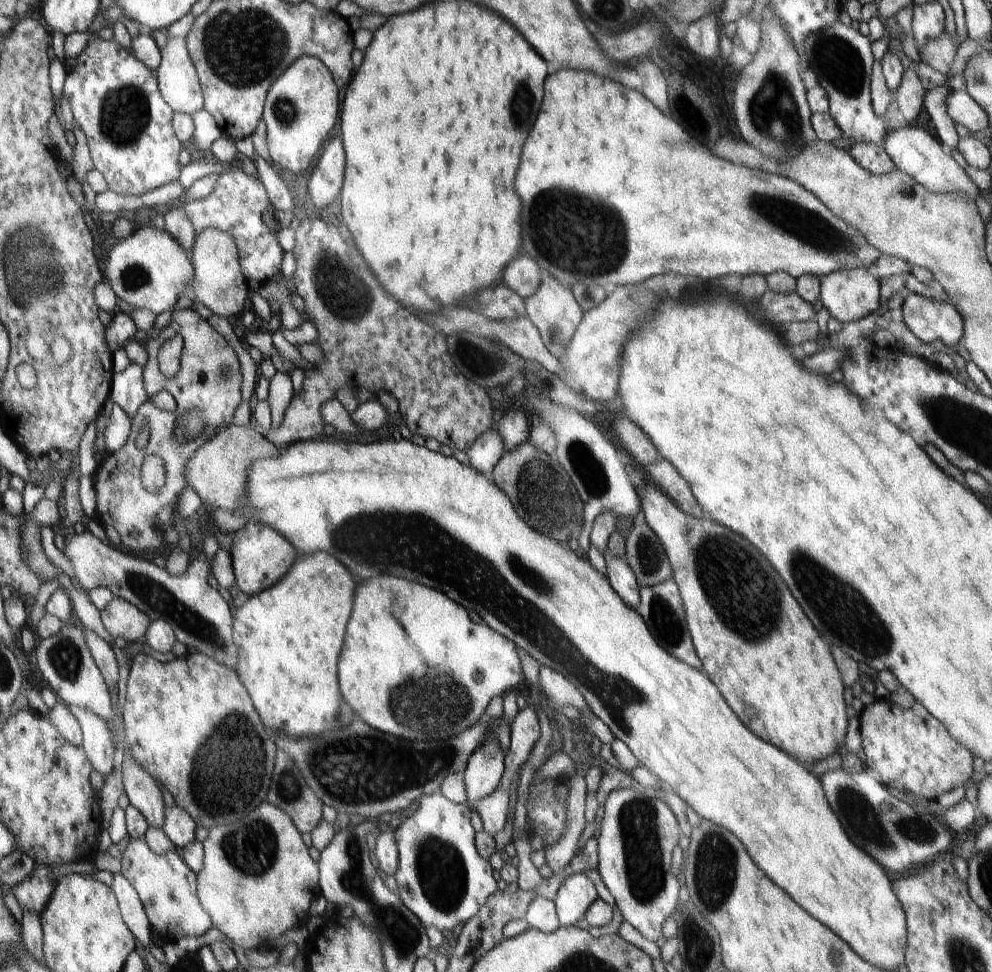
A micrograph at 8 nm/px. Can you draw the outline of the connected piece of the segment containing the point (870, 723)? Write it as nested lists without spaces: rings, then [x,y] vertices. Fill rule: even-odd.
[[[877,699],[875,704],[864,706],[858,716],[862,733],[862,749],[866,756],[864,767],[873,773],[882,784],[906,794],[914,794],[926,801],[934,801],[940,794],[946,794],[954,788],[971,784],[971,776],[974,772],[972,763],[975,756],[960,742],[956,742],[944,728],[944,724],[940,724],[940,720],[928,714],[928,710],[918,701],[915,701],[912,708],[903,709],[898,708],[890,700]]]

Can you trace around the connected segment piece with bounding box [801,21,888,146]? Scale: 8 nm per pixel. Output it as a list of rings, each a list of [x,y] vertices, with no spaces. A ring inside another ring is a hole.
[[[838,21],[830,28],[822,28],[820,32],[808,34],[804,38],[801,52],[808,60],[805,66],[815,72],[818,82],[828,92],[829,113],[840,128],[842,138],[853,141],[853,144],[873,142],[882,146],[888,122],[884,117],[874,114],[871,104],[871,76],[874,64],[871,44],[872,41],[859,30]]]

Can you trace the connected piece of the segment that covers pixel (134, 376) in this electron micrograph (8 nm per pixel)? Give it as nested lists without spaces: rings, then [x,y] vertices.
[[[129,364],[126,370],[113,373],[109,397],[114,405],[120,406],[128,414],[130,420],[134,420],[136,412],[148,399],[143,385],[143,367]]]

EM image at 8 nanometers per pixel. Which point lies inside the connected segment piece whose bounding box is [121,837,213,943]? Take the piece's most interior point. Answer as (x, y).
(167, 888)

